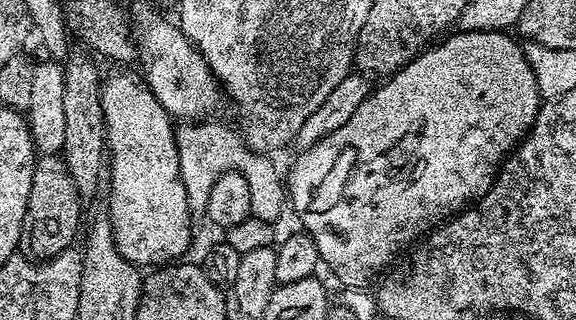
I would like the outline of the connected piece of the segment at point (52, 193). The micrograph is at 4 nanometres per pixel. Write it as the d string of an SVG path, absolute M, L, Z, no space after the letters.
M43 154L34 163L32 172L32 192L28 192L28 204L24 212L24 224L20 232L18 250L25 258L35 262L47 262L60 252L75 245L78 225L82 222L84 199L78 193L68 172L68 164L57 154Z

